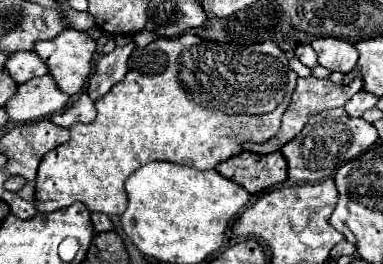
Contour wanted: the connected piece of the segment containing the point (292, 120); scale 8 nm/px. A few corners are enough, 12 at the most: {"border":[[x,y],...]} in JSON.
{"border":[[298,78],[280,130],[244,150],[270,154],[290,142],[316,112],[344,106],[362,78]]}

